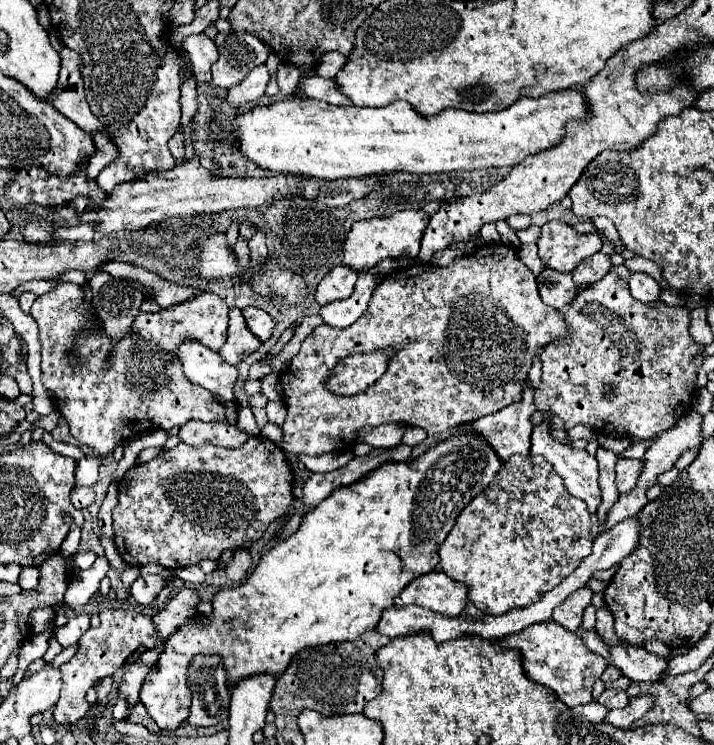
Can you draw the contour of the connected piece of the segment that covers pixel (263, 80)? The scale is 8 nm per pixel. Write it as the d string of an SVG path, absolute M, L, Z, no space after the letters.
M265 65L251 69L241 83L237 83L233 89L229 89L231 105L235 109L239 109L241 105L245 105L249 101L257 101L265 93L267 83L269 83L269 71Z

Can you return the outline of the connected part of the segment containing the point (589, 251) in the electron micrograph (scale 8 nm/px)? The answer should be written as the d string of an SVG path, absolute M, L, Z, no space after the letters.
M549 221L541 227L541 237L537 241L539 257L549 269L569 273L583 259L601 251L603 241L599 233L577 233L573 227L557 221Z

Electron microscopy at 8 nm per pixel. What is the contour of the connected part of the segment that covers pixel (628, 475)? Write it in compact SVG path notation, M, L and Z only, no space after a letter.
M619 459L617 461L617 467L615 467L615 485L617 485L617 491L619 493L629 493L633 483L637 481L637 475L643 467L643 461L639 459Z

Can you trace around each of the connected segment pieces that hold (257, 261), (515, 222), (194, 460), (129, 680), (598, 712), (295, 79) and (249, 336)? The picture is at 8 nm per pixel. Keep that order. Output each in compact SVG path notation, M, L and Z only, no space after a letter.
M257 231L253 237L251 237L251 241L249 241L249 255L251 255L251 267L257 271L257 267L259 265L263 265L263 261L265 261L265 257L269 255L267 253L267 247L265 247L265 233L263 231Z
M516 214L508 218L508 224L512 226L515 231L526 229L532 224L531 217L529 215Z
M253 437L237 449L215 445L189 447L179 443L149 463L135 465L119 481L119 503L113 509L115 545L125 563L143 567L157 563L169 569L199 565L203 559L219 559L223 551L255 543L267 525L285 515L293 501L293 469L285 453L269 439Z
M163 645L157 651L143 651L139 657L133 657L129 669L123 673L121 681L119 681L119 697L127 701L127 717L133 711L133 707L139 703L139 691L143 685L143 679L149 671L149 667L157 661L157 655L161 655Z
M589 703L589 705L579 705L573 709L573 715L585 715L591 723L601 723L607 717L609 709L603 707L601 703Z
M281 63L279 69L277 69L277 85L279 85L279 91L285 95L285 97L291 97L297 83L299 83L299 77L301 77L301 71L291 65L291 63Z
M231 309L227 341L225 341L225 347L219 351L219 355L229 365L237 365L239 361L243 361L251 353L255 353L259 347L261 347L261 341L245 325L245 317L243 317L241 309Z

